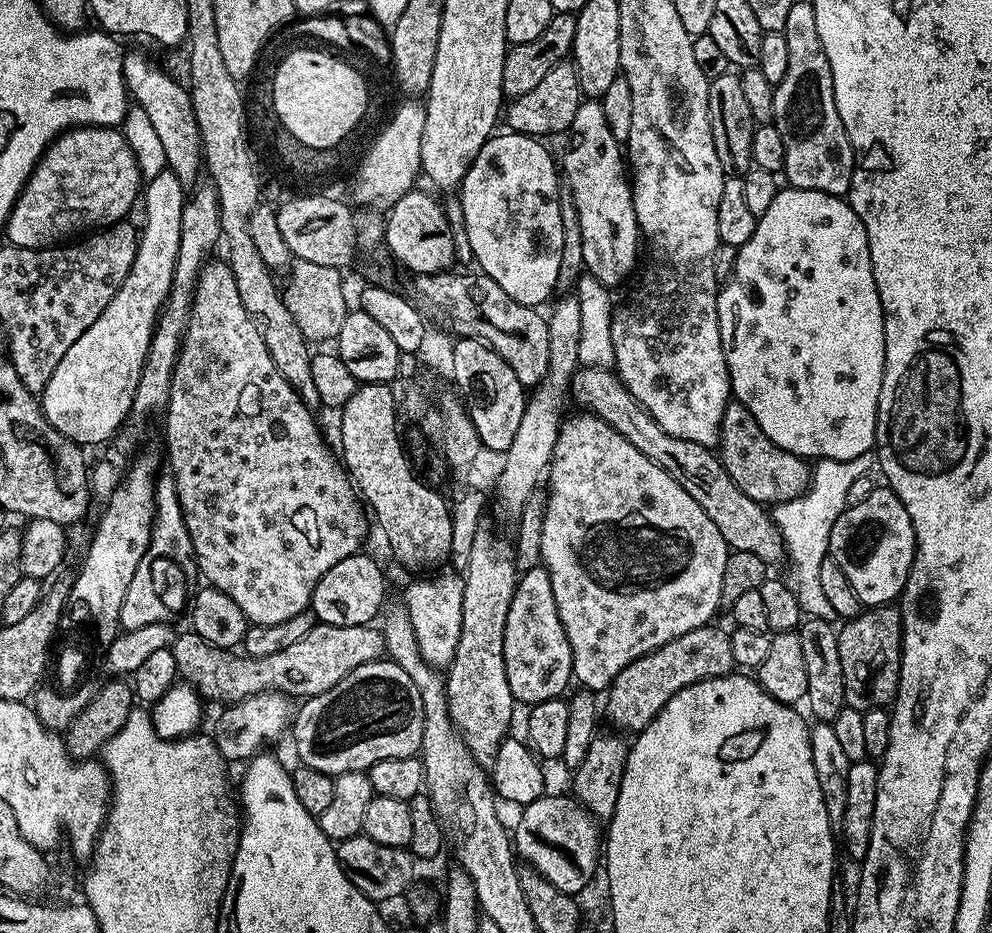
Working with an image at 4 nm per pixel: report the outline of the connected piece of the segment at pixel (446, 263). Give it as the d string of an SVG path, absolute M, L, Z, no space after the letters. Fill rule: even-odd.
M419 190L407 192L387 209L383 243L388 244L393 258L398 263L405 264L416 276L447 272L456 264L454 242L448 232L441 201L436 201L434 197Z

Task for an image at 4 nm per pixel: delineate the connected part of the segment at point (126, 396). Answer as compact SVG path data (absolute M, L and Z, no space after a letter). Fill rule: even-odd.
M166 170L143 185L142 199L146 206L146 222L139 233L136 257L130 266L130 274L126 274L126 282L122 282L114 298L110 298L106 310L102 310L99 318L84 331L82 338L78 338L78 342L74 342L74 346L70 346L70 350L62 354L62 362L58 362L54 374L50 374L50 382L46 382L39 397L44 417L50 422L50 426L54 426L58 434L81 446L104 443L107 445L120 431L121 424L128 419L134 402L134 390L138 390L138 378L142 374L142 366L150 350L152 331L156 329L156 318L172 289L186 186L176 175Z

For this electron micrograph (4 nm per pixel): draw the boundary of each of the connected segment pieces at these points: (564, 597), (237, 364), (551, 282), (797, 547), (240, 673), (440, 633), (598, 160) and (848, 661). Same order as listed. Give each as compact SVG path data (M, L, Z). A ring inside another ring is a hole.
M584 410L581 416L572 416L560 425L560 433L554 445L551 464L546 473L546 503L544 505L544 521L542 522L542 554L540 555L542 566L550 574L550 586L554 586L554 602L558 606L558 618L562 618L562 626L566 630L566 638L570 642L572 651L572 675L577 685L583 686L587 691L597 694L603 693L614 682L614 678L630 662L644 656L647 652L653 652L655 648L661 648L666 642L678 638L695 628L705 627L708 620L715 614L716 608L721 607L720 595L722 594L722 582L726 574L726 558L729 554L728 543L718 534L718 526L710 522L706 510L686 494L678 482L662 466L658 466L634 442L626 442L614 426L610 426L601 416L593 416L591 412Z
M212 258L205 263L204 269L200 271L200 277L196 283L196 295L192 297L192 307L188 313L188 326L184 330L184 339L180 345L180 355L176 358L176 365L174 366L174 374L170 382L170 398L168 399L168 407L164 420L164 440L168 443L168 456L166 452L166 460L172 463L170 474L176 479L178 502L181 503L181 508L184 511L186 529L190 534L190 541L193 543L193 554L195 556L195 567L200 567L200 572L205 576L207 583L213 588L217 588L222 594L229 595L230 598L238 604L242 614L245 615L249 625L260 625L262 627L274 626L276 623L286 622L287 619L294 618L295 615L302 614L310 608L312 602L312 595L318 586L318 582L322 578L322 574L326 574L326 570L330 570L330 566L338 566L338 562L342 562L342 558L350 558L357 555L361 551L360 543L364 540L364 535L368 532L368 520L364 517L366 514L365 505L362 503L361 497L358 495L356 488L349 479L348 473L345 471L344 465L338 459L337 453L331 452L328 449L328 444L324 441L324 436L320 433L320 428L316 425L316 420L312 417L313 409L306 401L304 401L299 394L294 390L294 386L290 386L290 382L286 382L286 378L282 378L282 374L278 372L278 366L274 366L274 358L270 358L270 350L266 350L266 342L262 342L262 334L254 326L254 322L250 322L250 314L246 314L246 310L240 301L238 294L238 282L234 282L234 274L232 273L231 264L225 262L223 259L216 260Z
M504 130L499 134L488 137L488 141L478 150L470 170L465 174L464 181L460 183L458 197L462 204L462 212L465 215L465 230L469 236L473 258L478 265L479 271L488 275L506 290L516 302L540 306L551 292L554 292L558 282L558 270L562 262L562 214L560 213L560 189L562 187L561 177L558 175L558 164L552 161L552 156L543 148L541 141L535 136L524 136L521 132Z
M872 452L858 454L853 460L817 459L810 472L810 483L802 496L775 505L771 509L772 521L784 539L787 559L792 559L792 580L790 587L795 592L800 611L805 617L817 616L823 620L835 621L837 614L830 606L829 599L822 594L819 586L819 567L828 558L828 539L830 530L834 530L834 522L848 507L846 494L850 494L850 486L858 478L869 475L874 468Z
M319 622L286 650L265 657L244 654L240 656L241 660L236 660L235 651L215 648L193 630L186 630L181 636L179 633L170 647L177 673L205 701L221 700L224 706L237 704L239 700L257 696L259 692L282 692L289 698L317 696L342 682L350 670L358 670L358 666L385 655L384 638L379 627L363 624L339 628Z
M447 573L436 578L415 579L418 581L412 583L402 597L402 603L414 627L415 638L418 639L419 652L423 660L437 670L445 669L452 663L462 628L464 579L459 573Z
M588 100L583 103L582 114L576 116L572 123L571 136L564 164L562 160L562 176L574 194L574 206L582 226L584 268L605 288L612 290L632 271L637 271L636 255L642 252L642 237L632 201L632 185L626 175L626 156L621 141L610 133L599 101Z
M875 605L861 611L860 615L855 618L847 619L837 631L838 638L838 658L841 659L843 686L846 688L845 705L859 712L867 712L870 709L887 707L894 699L897 690L897 684L900 681L901 670L901 638L903 636L903 624L901 622L900 609L895 605Z

